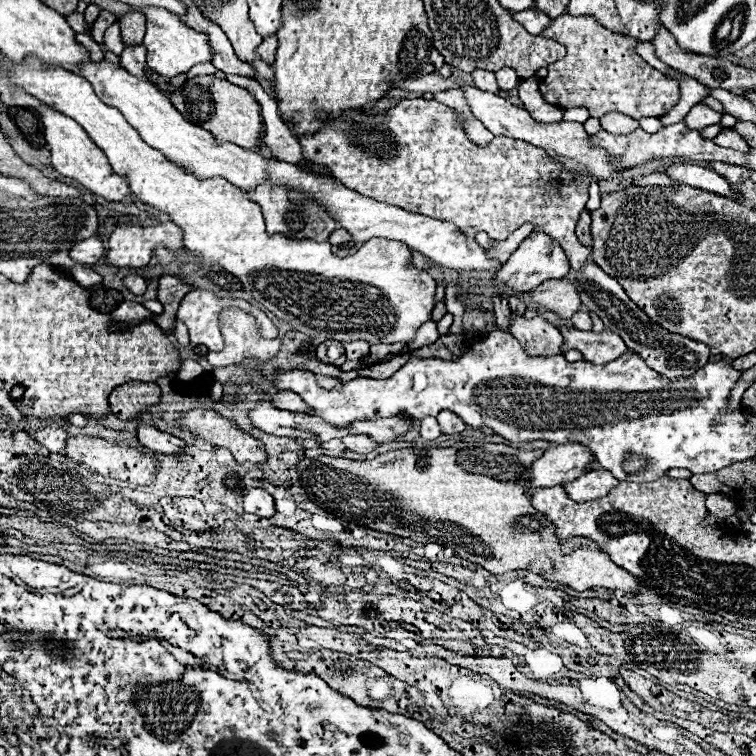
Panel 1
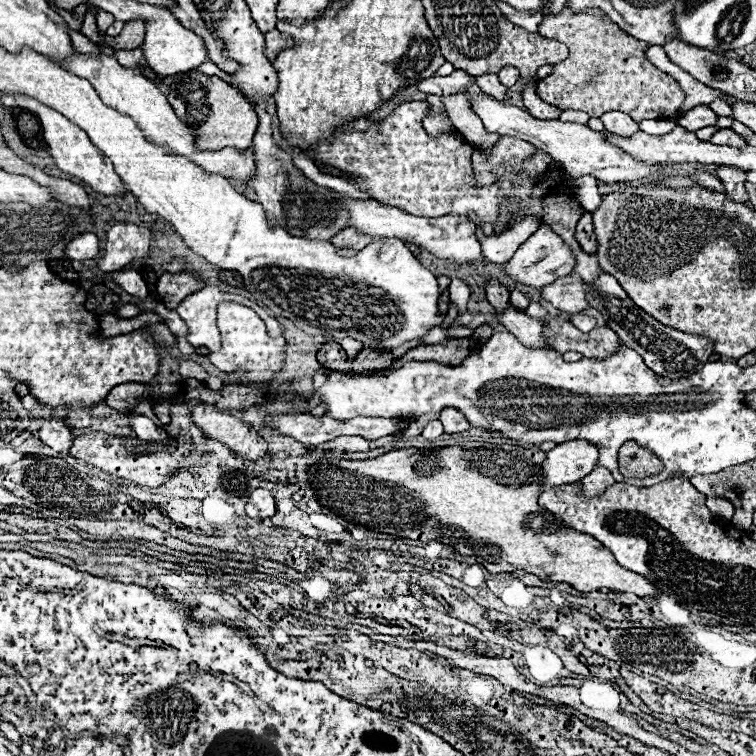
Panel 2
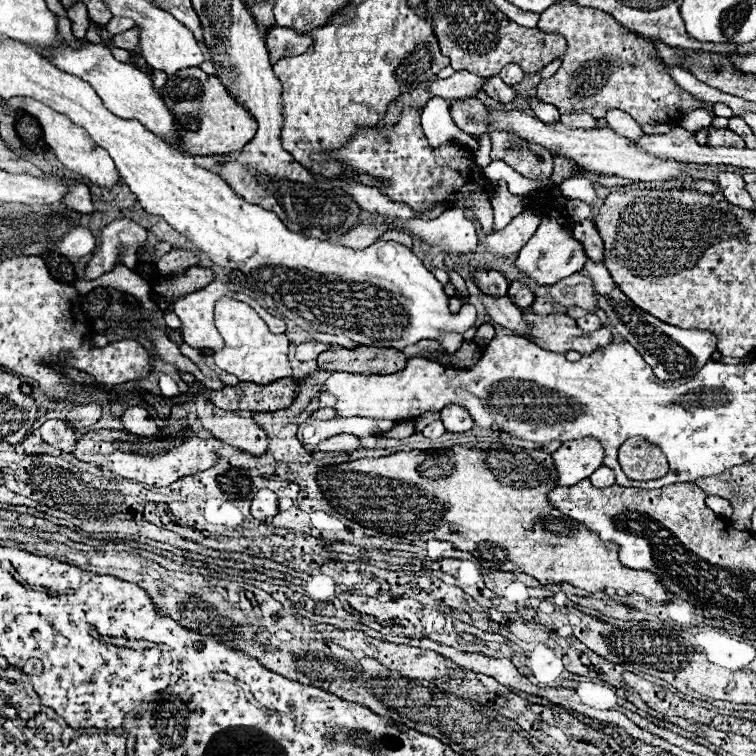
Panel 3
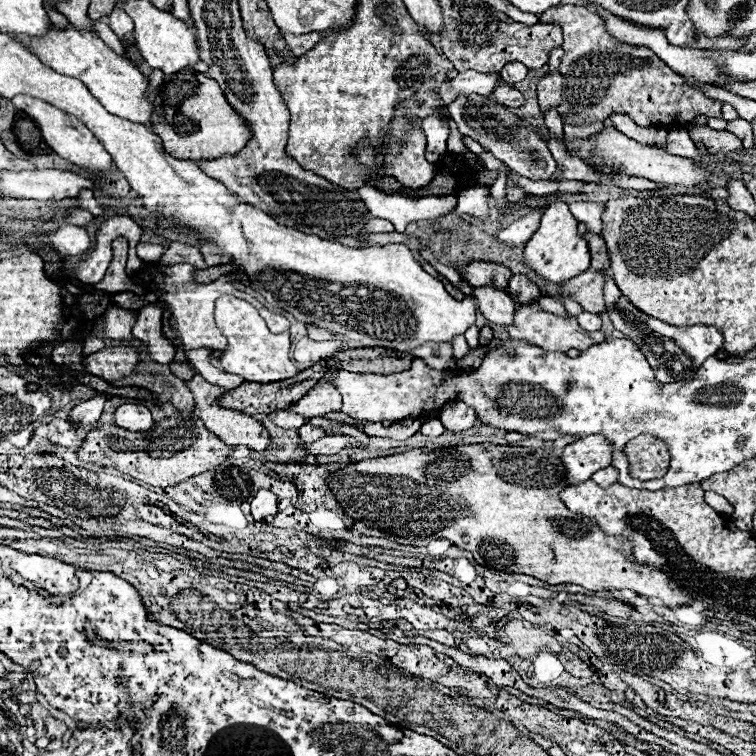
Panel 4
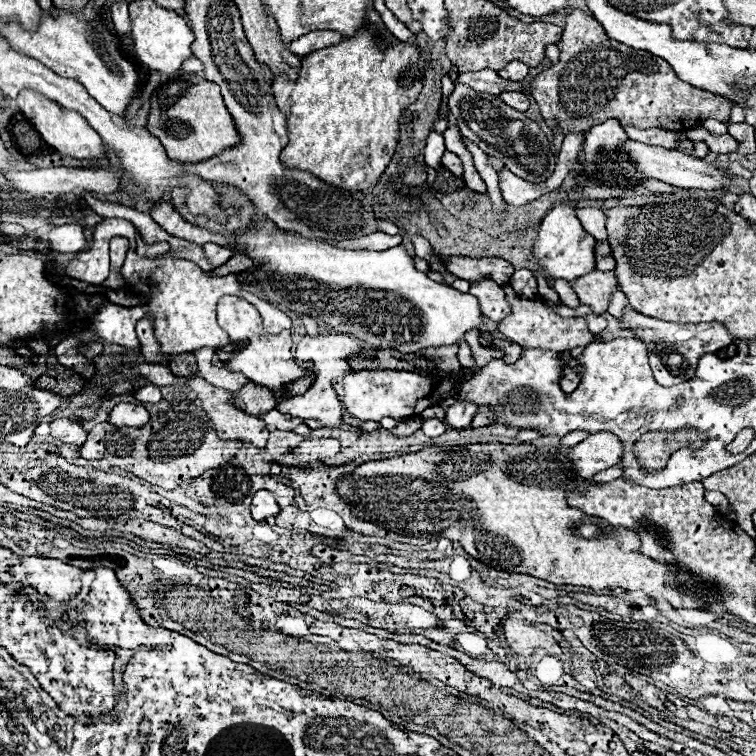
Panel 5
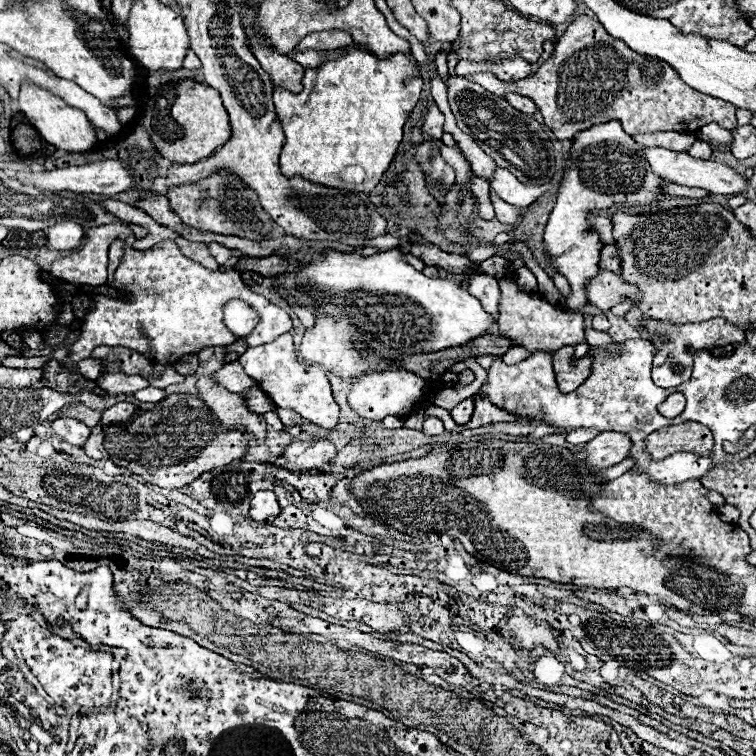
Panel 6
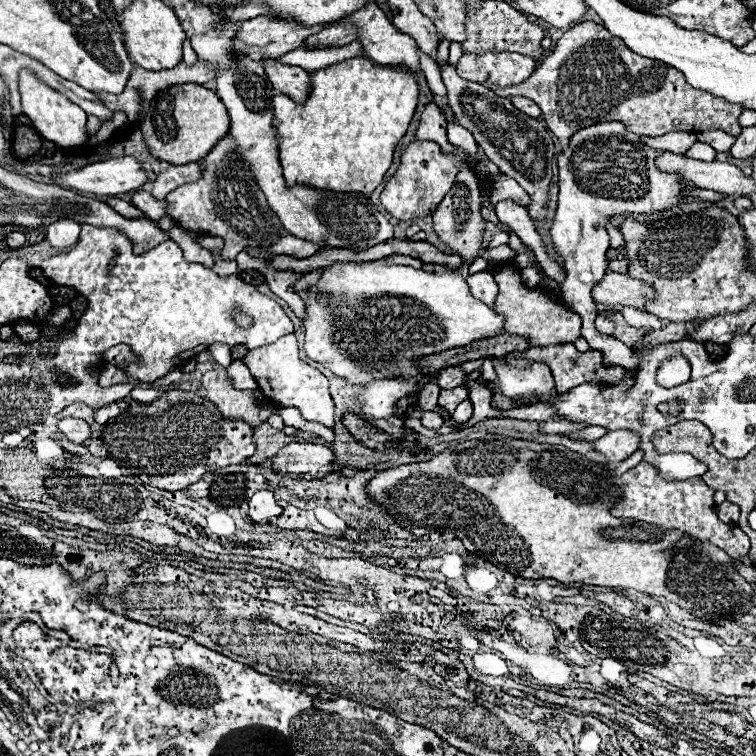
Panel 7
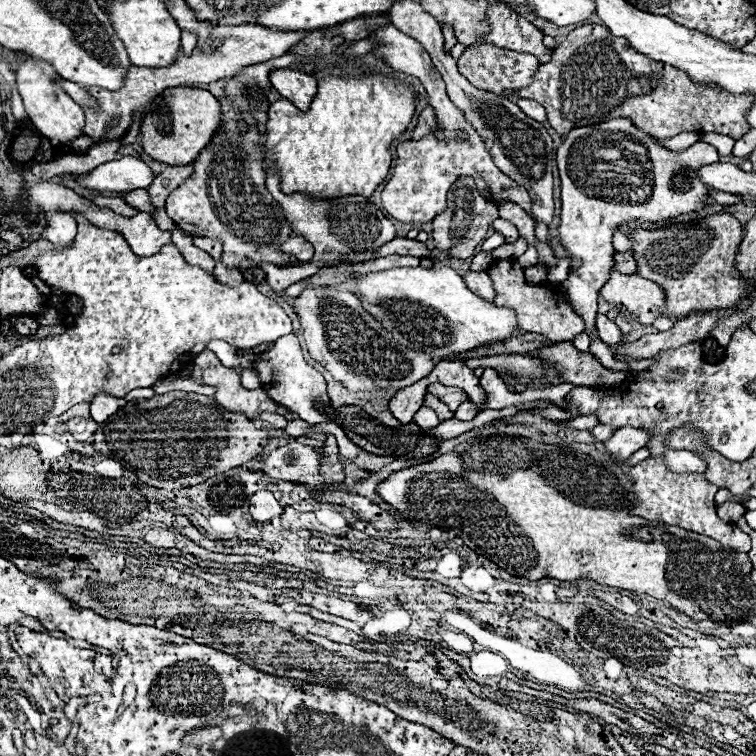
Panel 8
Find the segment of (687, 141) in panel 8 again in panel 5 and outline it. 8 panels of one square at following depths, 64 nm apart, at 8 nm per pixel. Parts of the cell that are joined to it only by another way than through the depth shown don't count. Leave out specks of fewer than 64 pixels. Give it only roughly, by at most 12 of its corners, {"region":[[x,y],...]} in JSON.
{"region":[[622,126],[630,140],[676,148],[676,132]]}

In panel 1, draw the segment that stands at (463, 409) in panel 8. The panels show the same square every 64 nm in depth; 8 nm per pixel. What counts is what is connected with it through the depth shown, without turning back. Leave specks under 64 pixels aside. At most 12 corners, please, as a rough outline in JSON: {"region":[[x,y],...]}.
{"region":[[454,412],[436,416],[442,434],[460,434],[468,426]]}

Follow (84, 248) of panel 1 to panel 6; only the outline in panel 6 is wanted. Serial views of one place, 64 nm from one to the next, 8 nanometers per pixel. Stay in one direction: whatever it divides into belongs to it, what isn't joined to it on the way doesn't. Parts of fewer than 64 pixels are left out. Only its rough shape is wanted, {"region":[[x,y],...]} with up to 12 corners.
{"region":[[62,222],[48,228],[54,250],[74,250],[82,244],[80,224]]}

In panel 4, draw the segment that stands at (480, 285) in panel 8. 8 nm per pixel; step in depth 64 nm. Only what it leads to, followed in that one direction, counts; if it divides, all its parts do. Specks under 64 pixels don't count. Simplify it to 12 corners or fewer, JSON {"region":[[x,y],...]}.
{"region":[[474,288],[478,308],[498,326],[514,322],[514,302],[496,288]]}

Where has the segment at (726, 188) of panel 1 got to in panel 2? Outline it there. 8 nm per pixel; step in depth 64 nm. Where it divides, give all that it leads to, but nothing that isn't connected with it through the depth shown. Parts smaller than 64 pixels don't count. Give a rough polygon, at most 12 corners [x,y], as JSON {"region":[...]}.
{"region":[[692,172],[690,178],[702,188],[724,192],[724,184],[714,174]]}

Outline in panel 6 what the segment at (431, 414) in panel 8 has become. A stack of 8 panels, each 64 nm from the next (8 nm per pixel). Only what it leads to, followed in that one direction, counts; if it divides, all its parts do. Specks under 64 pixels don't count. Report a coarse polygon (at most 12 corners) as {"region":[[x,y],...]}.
{"region":[[426,418],[422,428],[428,436],[444,434],[438,418]]}

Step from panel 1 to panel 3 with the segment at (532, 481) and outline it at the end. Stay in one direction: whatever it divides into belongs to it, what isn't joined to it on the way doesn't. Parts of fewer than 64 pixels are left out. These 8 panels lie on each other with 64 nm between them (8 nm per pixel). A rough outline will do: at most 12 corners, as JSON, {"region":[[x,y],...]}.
{"region":[[570,440],[552,454],[556,484],[572,486],[602,466],[596,440]]}

